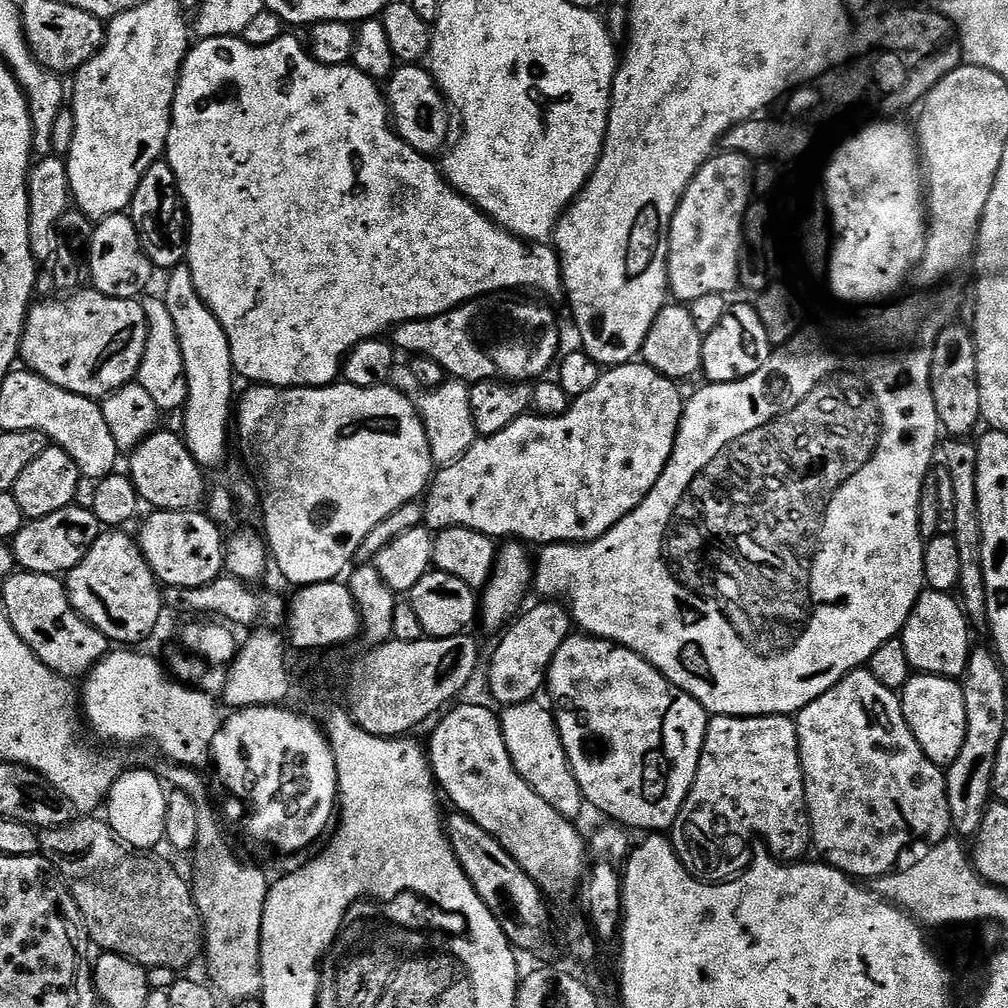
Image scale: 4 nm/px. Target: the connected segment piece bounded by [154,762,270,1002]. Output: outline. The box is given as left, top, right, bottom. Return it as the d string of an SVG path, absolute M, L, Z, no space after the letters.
M160 762L154 771L165 785L172 787L173 784L177 793L191 798L197 811L198 833L192 851L194 868L190 887L204 926L204 962L208 964L209 981L219 995L224 994L233 1002L255 999L261 993L262 910L265 909L270 878L264 871L235 859L209 800L208 784L201 771L171 762Z

